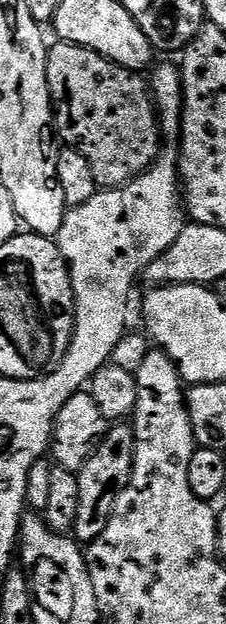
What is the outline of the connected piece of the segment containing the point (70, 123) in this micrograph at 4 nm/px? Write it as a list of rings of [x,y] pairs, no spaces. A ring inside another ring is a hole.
[[[67,43],[53,44],[48,50],[48,90],[52,96],[52,116],[54,118],[54,133],[67,148],[78,151],[82,155],[82,159],[86,159],[86,163],[90,163],[90,171],[94,171],[94,179],[97,186],[104,189],[118,189],[122,185],[127,185],[133,177],[139,177],[141,173],[146,172],[149,167],[155,165],[158,154],[161,152],[160,141],[162,142],[162,130],[158,124],[156,115],[156,107],[152,96],[146,92],[146,81],[144,81],[139,72],[127,69],[121,65],[114,64],[107,57],[98,55],[93,49],[87,49],[81,45],[69,45]]]

